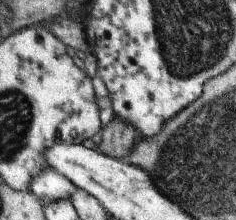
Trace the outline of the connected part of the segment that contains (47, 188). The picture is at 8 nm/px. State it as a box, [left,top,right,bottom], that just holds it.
[29,169,76,200]

